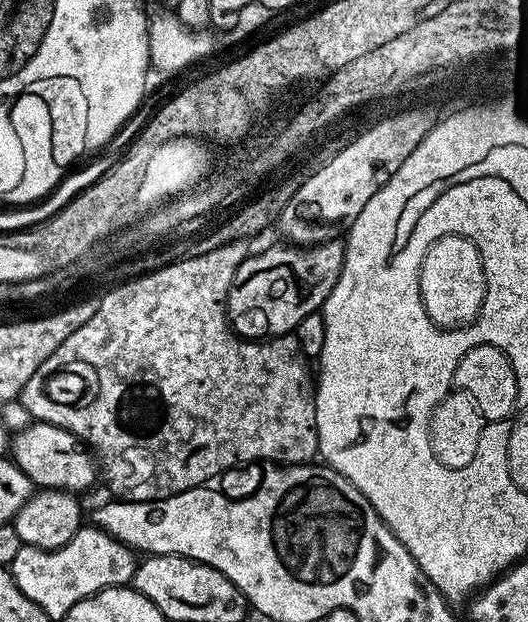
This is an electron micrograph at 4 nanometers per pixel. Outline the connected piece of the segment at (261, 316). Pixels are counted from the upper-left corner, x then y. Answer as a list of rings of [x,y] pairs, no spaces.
[[[341,240],[321,241],[319,245],[303,247],[293,243],[281,243],[266,249],[263,253],[247,256],[234,276],[230,293],[226,297],[226,315],[230,318],[230,327],[240,337],[247,339],[269,339],[293,334],[308,315],[319,312],[328,299],[340,271],[346,254],[345,244]]]

